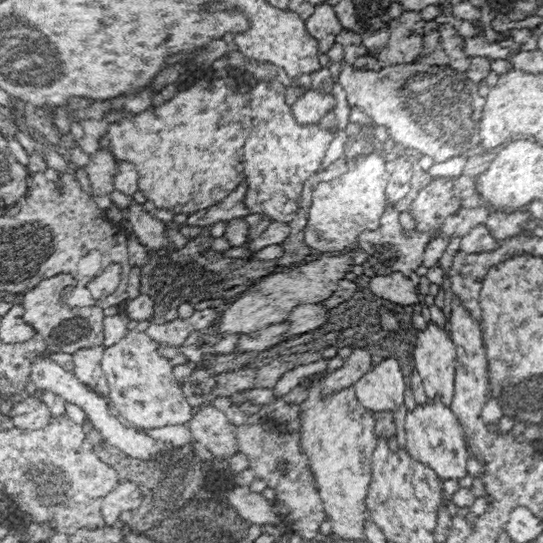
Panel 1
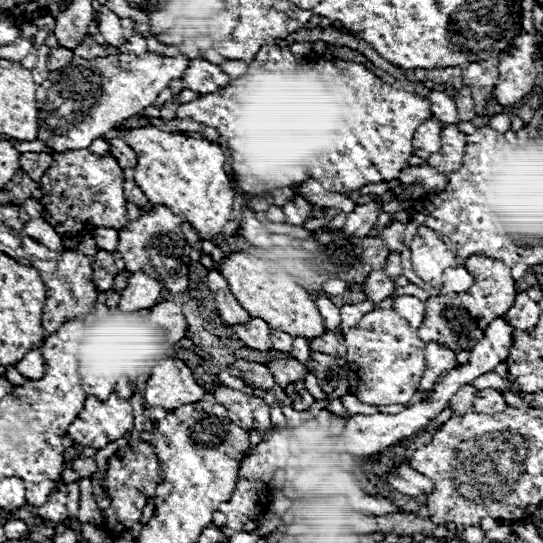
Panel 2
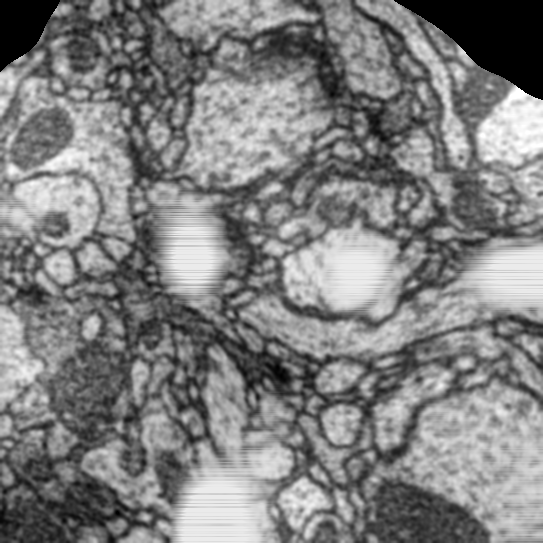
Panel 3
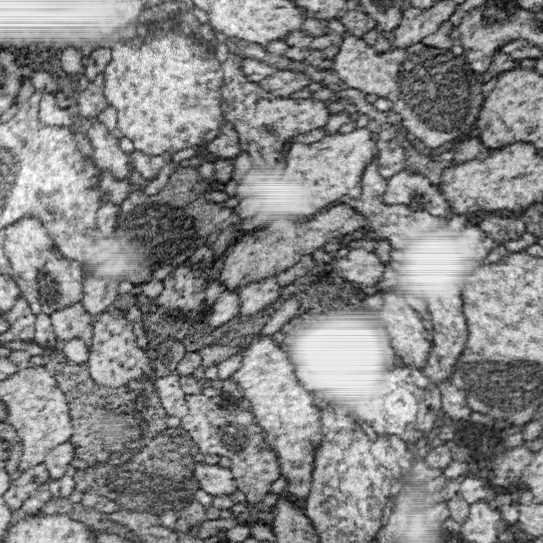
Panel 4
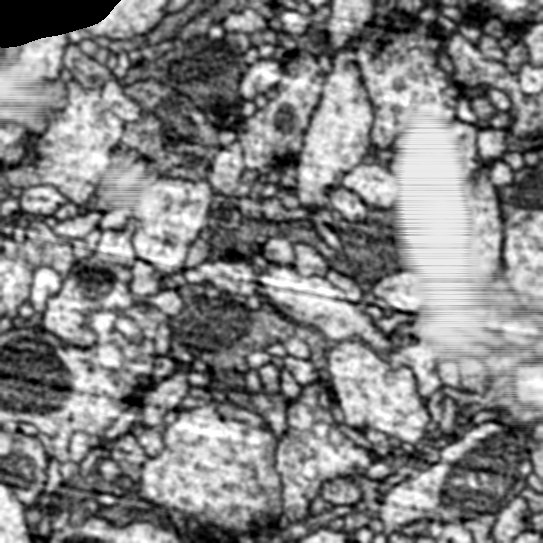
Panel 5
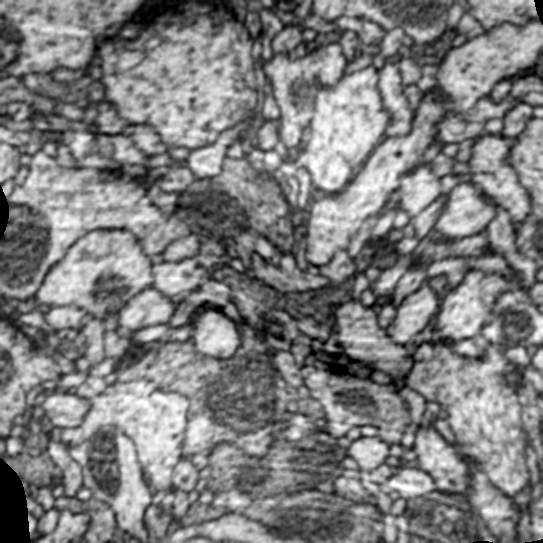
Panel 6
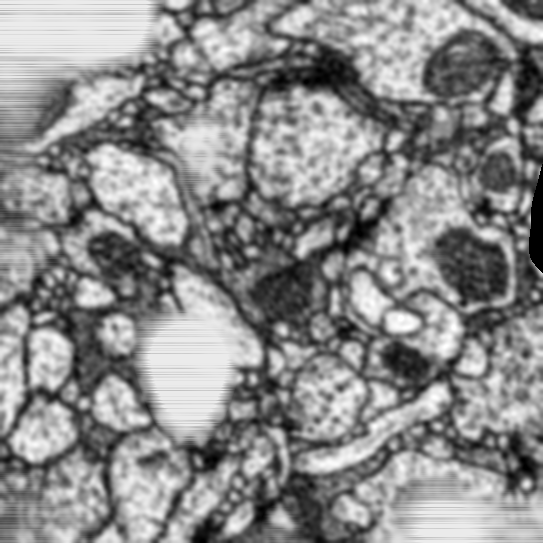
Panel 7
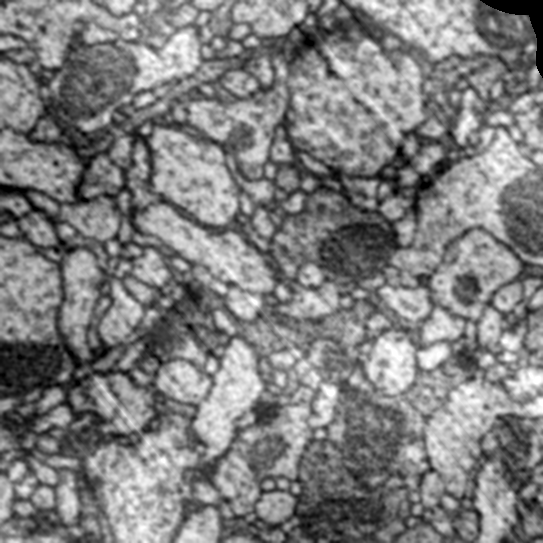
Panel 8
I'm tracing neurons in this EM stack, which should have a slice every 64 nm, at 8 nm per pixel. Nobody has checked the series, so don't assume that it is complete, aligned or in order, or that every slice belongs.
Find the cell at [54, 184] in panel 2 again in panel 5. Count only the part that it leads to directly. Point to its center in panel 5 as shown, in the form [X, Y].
[472, 378]

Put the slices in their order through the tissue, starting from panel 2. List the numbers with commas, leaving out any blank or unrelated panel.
2, 7, 1, 5, 4, 8, 6, 3

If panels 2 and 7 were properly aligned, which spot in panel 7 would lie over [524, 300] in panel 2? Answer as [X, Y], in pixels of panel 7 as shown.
[476, 349]

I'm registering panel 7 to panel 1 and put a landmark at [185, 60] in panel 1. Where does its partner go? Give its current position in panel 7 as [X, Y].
[346, 61]

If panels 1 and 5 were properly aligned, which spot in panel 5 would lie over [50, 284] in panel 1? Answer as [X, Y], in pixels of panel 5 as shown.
[70, 332]

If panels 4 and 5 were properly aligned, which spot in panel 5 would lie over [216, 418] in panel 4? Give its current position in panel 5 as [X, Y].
[270, 143]

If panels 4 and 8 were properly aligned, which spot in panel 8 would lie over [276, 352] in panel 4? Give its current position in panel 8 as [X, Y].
[226, 365]

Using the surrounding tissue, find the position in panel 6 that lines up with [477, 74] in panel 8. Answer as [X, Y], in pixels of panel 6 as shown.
[43, 94]

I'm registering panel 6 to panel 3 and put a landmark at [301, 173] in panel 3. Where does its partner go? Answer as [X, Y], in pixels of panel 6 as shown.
[262, 86]

